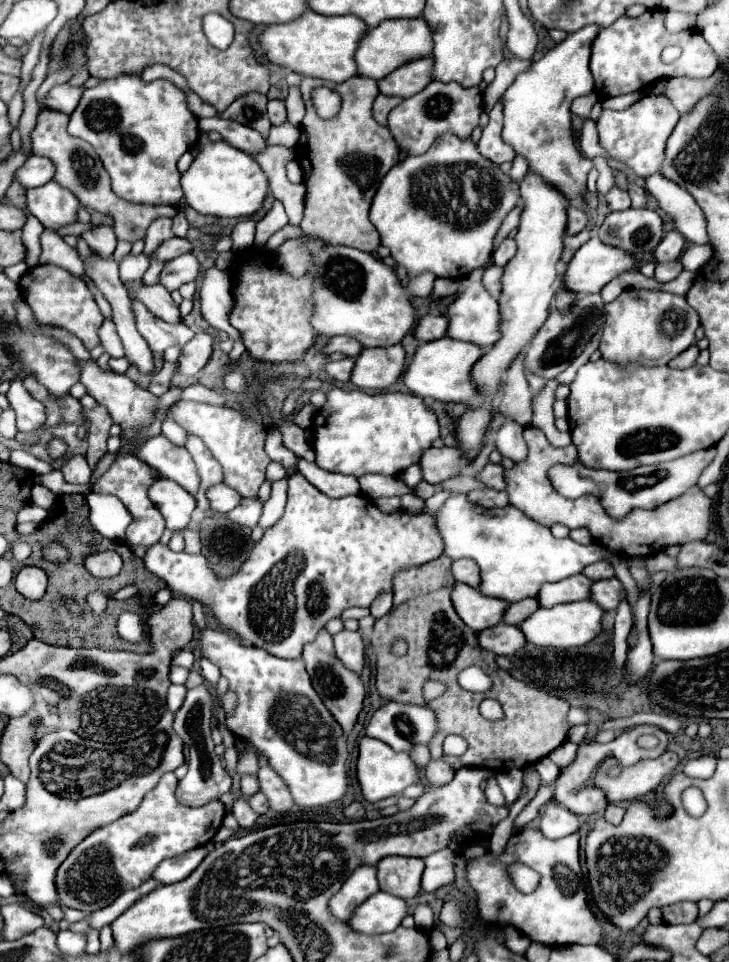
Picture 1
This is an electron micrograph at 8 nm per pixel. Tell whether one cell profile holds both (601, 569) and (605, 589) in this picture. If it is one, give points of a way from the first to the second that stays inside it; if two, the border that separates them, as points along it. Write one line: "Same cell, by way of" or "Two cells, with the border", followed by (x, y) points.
Two cells, with the border (593, 581), (600, 581), (603, 579), (610, 579), (615, 577)

